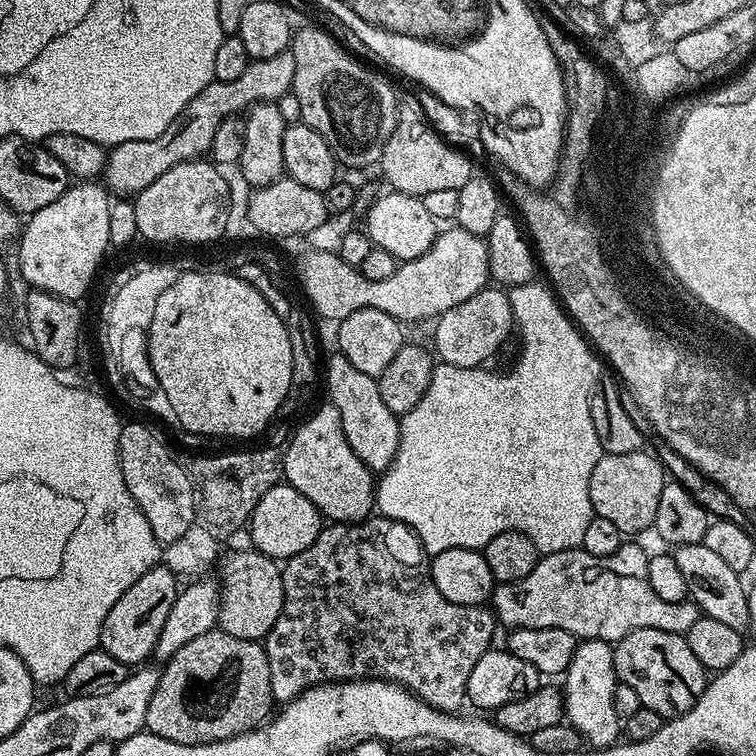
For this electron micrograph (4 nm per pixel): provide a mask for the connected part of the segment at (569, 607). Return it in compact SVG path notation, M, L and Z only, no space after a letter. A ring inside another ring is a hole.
M621 543L620 549L609 556L595 556L583 548L571 548L561 552L549 552L537 559L534 570L513 584L497 583L492 589L490 607L499 623L505 629L513 628L557 628L566 630L580 640L606 640L615 642L626 638L634 630L666 630L686 634L702 615L699 606L691 599L678 602L662 602L654 594L648 577L649 553L643 552L636 544Z

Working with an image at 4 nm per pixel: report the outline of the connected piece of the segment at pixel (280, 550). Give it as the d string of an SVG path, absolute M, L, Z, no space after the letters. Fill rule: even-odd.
M281 482L276 484L258 502L258 506L252 512L250 529L252 528L251 547L271 560L283 562L294 554L302 554L314 538L318 538L322 527L320 511L302 494L294 485Z

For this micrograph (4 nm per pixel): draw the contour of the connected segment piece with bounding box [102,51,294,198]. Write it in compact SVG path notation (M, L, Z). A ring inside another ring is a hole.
M287 51L275 55L274 58L270 58L269 60L251 61L246 66L246 70L242 70L240 77L234 78L230 82L216 80L208 84L206 90L202 90L202 94L195 96L192 101L188 103L184 113L158 138L150 138L142 142L122 142L121 144L115 145L115 147L108 152L108 161L104 167L104 174L102 177L103 183L107 185L113 193L115 193L114 191L121 192L121 194L119 194L121 197L135 197L136 193L146 190L146 186L150 186L150 182L154 182L154 178L162 178L162 174L166 174L166 170L170 170L174 166L178 166L187 160L195 160L203 157L205 154L211 153L214 138L218 134L218 130L226 118L247 113L248 109L254 107L256 104L267 104L269 102L279 101L281 97L287 95L291 91L293 78L294 58L291 51Z

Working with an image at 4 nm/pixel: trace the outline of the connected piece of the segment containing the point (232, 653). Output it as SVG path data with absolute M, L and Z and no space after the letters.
M213 630L186 642L163 665L144 727L170 742L213 744L261 727L273 708L270 662L263 643Z

